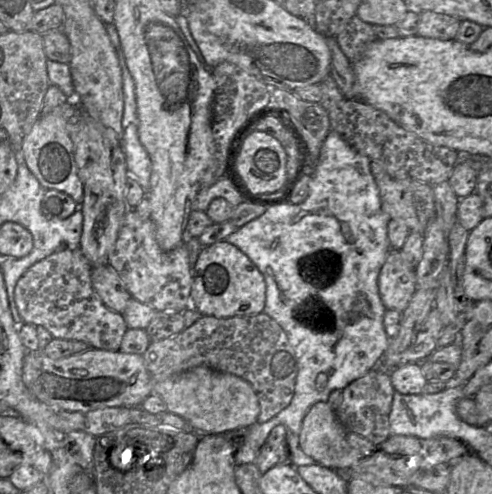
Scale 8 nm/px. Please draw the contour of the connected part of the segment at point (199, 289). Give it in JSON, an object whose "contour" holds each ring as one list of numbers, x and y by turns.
{"contour":[[222,240,201,249,193,267,190,307,217,318,251,316,264,311,265,299,262,273,239,248]]}

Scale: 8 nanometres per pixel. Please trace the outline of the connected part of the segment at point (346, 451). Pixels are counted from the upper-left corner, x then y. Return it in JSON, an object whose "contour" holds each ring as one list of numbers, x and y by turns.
{"contour":[[318,402,306,413,298,435,301,450,317,464,335,471,346,471,375,452,377,446,348,431,326,402]]}

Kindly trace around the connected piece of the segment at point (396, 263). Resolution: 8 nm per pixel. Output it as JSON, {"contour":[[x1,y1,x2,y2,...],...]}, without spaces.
{"contour":[[392,248,388,253,378,276,378,290,386,309,397,310,399,312,405,310,417,290,415,269,403,258,400,250]]}

